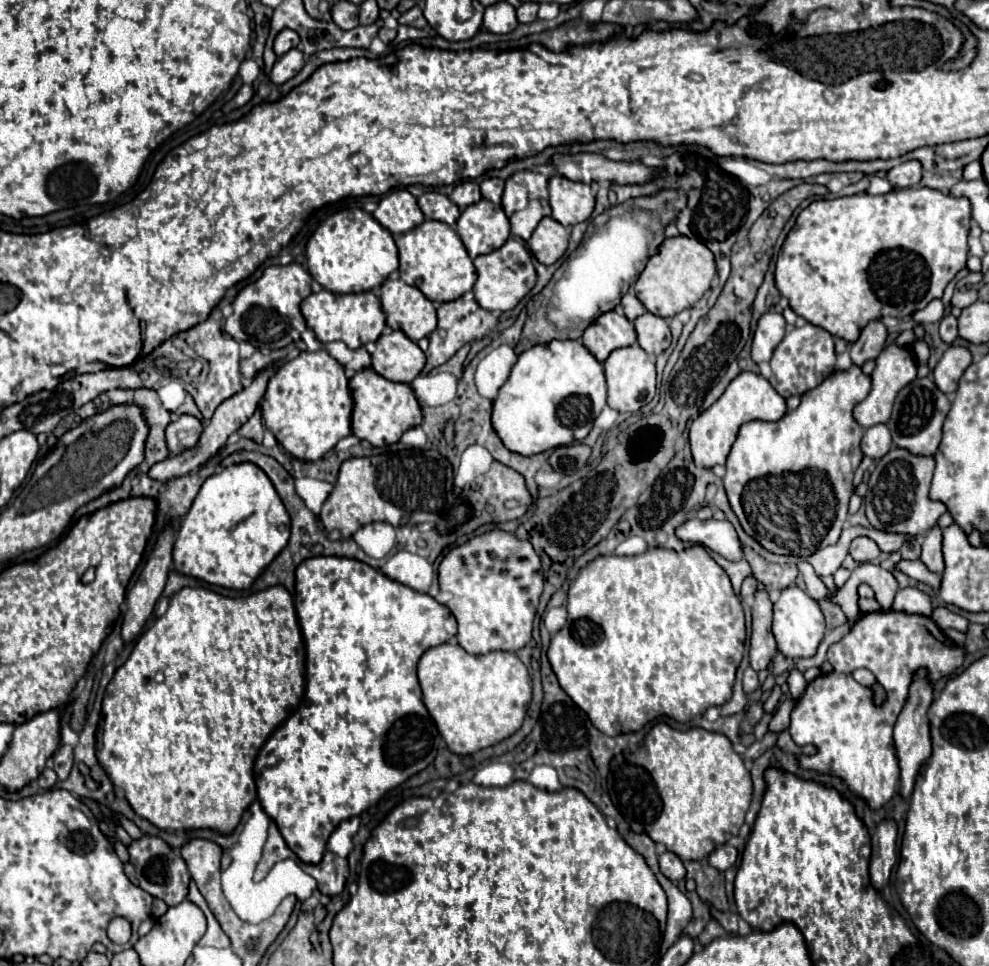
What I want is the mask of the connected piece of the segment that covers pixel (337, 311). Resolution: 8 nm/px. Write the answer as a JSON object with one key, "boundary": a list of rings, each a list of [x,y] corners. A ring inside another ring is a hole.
{"boundary":[[[322,289],[320,293],[312,293],[310,297],[306,297],[300,309],[306,319],[306,325],[316,333],[316,339],[320,343],[342,341],[350,349],[358,349],[368,341],[376,341],[382,335],[382,329],[386,325],[380,299],[372,291],[338,295]]]}

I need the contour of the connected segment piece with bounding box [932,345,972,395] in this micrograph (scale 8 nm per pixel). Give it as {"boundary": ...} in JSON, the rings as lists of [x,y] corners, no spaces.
{"boundary":[[[948,347],[948,351],[942,355],[938,365],[934,367],[934,383],[942,393],[954,393],[958,389],[958,381],[964,373],[964,369],[970,365],[972,357],[970,351],[964,347]]]}

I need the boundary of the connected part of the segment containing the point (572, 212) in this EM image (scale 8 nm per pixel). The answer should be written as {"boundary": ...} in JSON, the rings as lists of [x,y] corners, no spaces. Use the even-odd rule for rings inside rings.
{"boundary":[[[550,177],[550,205],[552,219],[562,223],[564,227],[586,221],[594,211],[594,193],[590,185],[568,181],[564,177]]]}

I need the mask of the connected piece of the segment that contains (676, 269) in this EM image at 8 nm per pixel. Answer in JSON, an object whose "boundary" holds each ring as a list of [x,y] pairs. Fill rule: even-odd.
{"boundary":[[[680,235],[664,239],[658,253],[648,259],[646,269],[634,283],[634,291],[650,313],[658,317],[674,317],[682,309],[690,309],[710,289],[714,275],[716,275],[716,263],[712,251],[704,243]]]}

